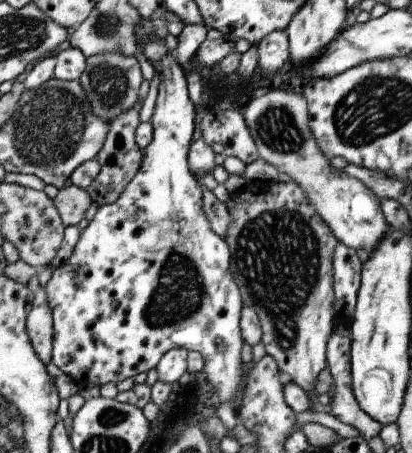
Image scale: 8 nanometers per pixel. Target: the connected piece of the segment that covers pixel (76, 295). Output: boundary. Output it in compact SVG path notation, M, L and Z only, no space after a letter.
M140 17L139 24L135 27L135 40L138 45L142 45L142 55L145 60L153 67L153 73L158 78L156 86L157 96L149 124L152 128L152 137L150 143L143 149L143 158L138 171L132 176L132 179L123 187L122 193L109 204L98 206L96 211L81 231L74 244L71 256L58 267L52 269L51 276L43 287L47 299L48 307L52 315L52 343L51 343L51 362L70 379L75 382L92 383L92 385L101 386L105 383L117 384L126 378L133 378L134 375L142 371L150 371L158 363L160 357L169 349L183 347L188 352L194 350L198 352L203 359L203 371L211 388L218 396L218 399L224 403L234 403L235 415L241 406L241 397L243 389L241 388L241 379L244 374L240 370L240 349L242 349L242 338L239 330L239 317L241 316L241 297L229 272L229 249L226 242L211 230L209 221L201 208L201 189L200 181L192 175L188 167L187 153L191 141L197 135L195 107L187 92L187 83L181 65L176 61L174 54L168 52L164 42L154 34L154 22Z

